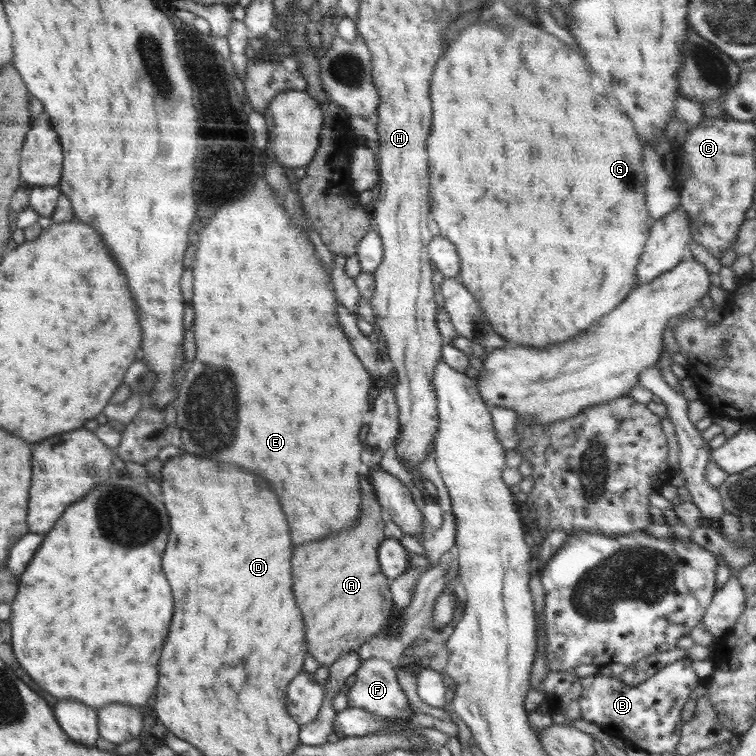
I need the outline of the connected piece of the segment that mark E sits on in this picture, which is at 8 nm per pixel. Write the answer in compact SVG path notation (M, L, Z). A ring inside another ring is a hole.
M258 179L248 188L248 192L232 204L222 206L214 218L208 222L208 226L202 230L198 240L198 252L196 262L192 266L194 272L194 286L192 286L192 306L196 312L194 320L194 336L196 336L196 358L192 360L192 366L184 374L184 382L176 390L177 425L182 428L181 447L188 454L196 456L208 456L212 460L240 466L248 472L266 478L272 484L272 490L278 494L282 510L288 518L292 544L304 544L312 540L328 538L330 534L342 532L352 528L359 519L360 514L360 486L358 486L358 474L366 466L362 466L362 444L360 444L360 430L364 426L362 418L364 414L370 416L370 392L368 388L373 384L371 374L364 369L361 360L354 356L352 346L348 338L344 336L338 320L336 320L335 288L331 281L331 275L322 267L316 257L313 244L302 227L292 223L292 216L284 210L284 207L275 197L275 192L266 184L264 179Z

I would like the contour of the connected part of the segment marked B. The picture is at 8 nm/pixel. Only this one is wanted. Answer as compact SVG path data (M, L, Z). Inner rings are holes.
M688 657L667 664L656 671L654 676L637 685L627 685L620 679L598 672L581 678L580 718L605 728L612 737L622 740L627 748L656 754L674 753L681 739L684 706L700 683L703 682L694 673L692 660Z

